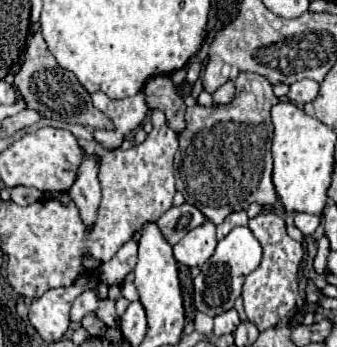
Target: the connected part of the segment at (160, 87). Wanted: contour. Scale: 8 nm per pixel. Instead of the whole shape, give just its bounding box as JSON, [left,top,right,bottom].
[146,75,186,133]

